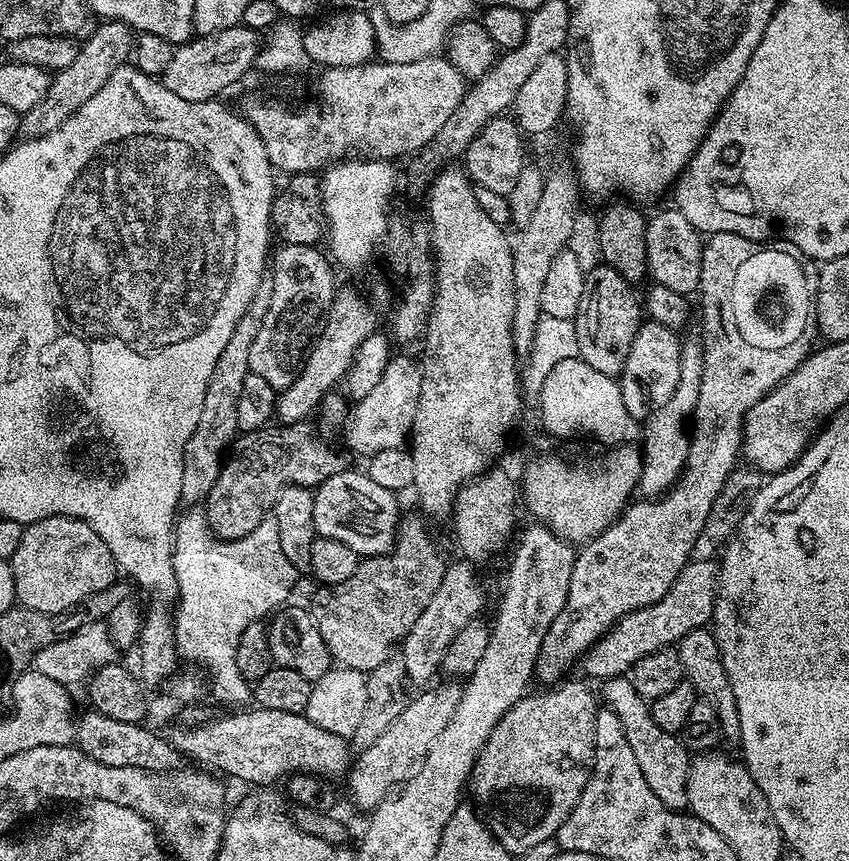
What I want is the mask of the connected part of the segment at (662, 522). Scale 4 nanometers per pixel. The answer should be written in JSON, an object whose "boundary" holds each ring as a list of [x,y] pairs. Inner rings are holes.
{"boundary":[[[714,232],[703,241],[703,245],[702,274],[698,289],[698,320],[700,316],[700,328],[704,331],[702,386],[698,386],[698,406],[690,421],[684,468],[676,483],[663,496],[659,499],[640,498],[629,503],[605,532],[587,541],[576,552],[574,570],[570,570],[570,590],[566,594],[566,606],[562,606],[562,614],[554,618],[550,630],[546,632],[546,638],[542,638],[542,650],[536,659],[534,676],[537,681],[544,683],[541,685],[552,686],[563,681],[571,673],[568,671],[571,670],[572,663],[575,660],[577,663],[623,616],[658,603],[670,590],[670,586],[674,586],[680,571],[693,559],[695,552],[692,551],[695,550],[696,543],[701,543],[710,506],[714,506],[714,498],[722,494],[722,486],[726,486],[728,475],[738,467],[738,459],[742,454],[745,416],[770,389],[779,386],[813,351],[812,335],[815,337],[818,329],[816,309],[808,298],[816,298],[814,280],[806,273],[806,264],[802,260],[788,260],[790,254],[786,252],[785,243],[751,240],[733,232]],[[742,252],[744,256],[746,252],[754,254],[742,260]],[[756,254],[760,254],[758,262],[754,260]],[[780,288],[788,292],[786,300],[792,300],[790,318],[780,318],[778,312],[772,312],[766,306],[766,298],[774,298]]]}

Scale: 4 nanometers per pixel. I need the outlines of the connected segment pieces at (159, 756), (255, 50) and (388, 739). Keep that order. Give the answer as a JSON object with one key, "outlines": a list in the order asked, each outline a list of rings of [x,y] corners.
{"outlines":[[[[95,710],[79,713],[76,720],[75,743],[94,762],[102,762],[102,766],[134,766],[135,768],[145,768],[147,772],[175,772],[181,767],[182,757],[177,748],[164,737],[155,736],[152,732],[147,732],[144,724],[131,724],[130,722],[117,722],[115,718],[106,718],[106,714]]],[[[237,26],[218,30],[214,34],[197,35],[173,51],[166,66],[162,83],[170,94],[186,98],[186,102],[206,102],[217,99],[231,84],[236,84],[248,71],[253,70],[262,47],[261,33],[253,28]]],[[[456,682],[444,683],[448,684],[440,684],[437,688],[429,687],[424,690],[429,690],[429,692],[424,692],[421,696],[414,697],[413,700],[411,697],[405,703],[402,714],[398,714],[398,718],[394,718],[394,722],[390,722],[390,727],[378,737],[378,742],[374,742],[370,750],[359,753],[351,761],[346,773],[348,792],[352,795],[353,802],[364,811],[364,814],[371,813],[383,804],[412,777],[413,772],[423,762],[424,755],[428,753],[430,746],[438,738],[438,734],[442,734],[446,722],[450,722],[460,701],[462,688]]]]}

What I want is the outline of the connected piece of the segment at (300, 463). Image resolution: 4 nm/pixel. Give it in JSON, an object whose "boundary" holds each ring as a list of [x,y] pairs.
{"boundary":[[[300,421],[289,425],[265,426],[256,432],[245,433],[233,447],[232,453],[221,465],[218,481],[204,501],[204,511],[213,533],[221,540],[236,540],[246,537],[258,524],[269,517],[277,502],[278,494],[287,485],[300,485],[303,488],[315,487],[334,474],[349,471],[351,453],[342,448],[334,450],[311,425],[311,421]]]}

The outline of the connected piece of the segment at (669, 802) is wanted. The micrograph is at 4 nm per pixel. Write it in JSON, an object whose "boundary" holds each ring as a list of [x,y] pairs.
{"boundary":[[[627,675],[615,676],[613,680],[603,681],[603,703],[618,714],[622,720],[622,730],[626,730],[626,742],[630,742],[630,750],[634,750],[634,758],[638,762],[638,770],[642,770],[642,778],[646,778],[646,786],[658,794],[658,798],[667,808],[680,810],[687,805],[686,778],[690,753],[673,733],[661,730],[654,723],[649,701],[644,700],[638,690],[634,690],[631,679]]]}

